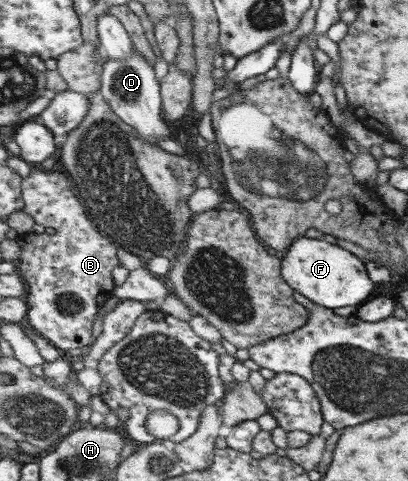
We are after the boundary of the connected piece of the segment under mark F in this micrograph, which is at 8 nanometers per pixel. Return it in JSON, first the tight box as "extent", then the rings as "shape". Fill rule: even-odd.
{"extent":[282,236,373,309],"shape":[[[306,236],[294,239],[291,247],[287,249],[287,257],[282,267],[285,267],[283,276],[285,281],[309,297],[311,301],[337,309],[347,305],[359,305],[373,295],[373,281],[369,279],[365,262],[355,257],[348,249],[337,244],[327,243],[327,239],[312,239]]]}

